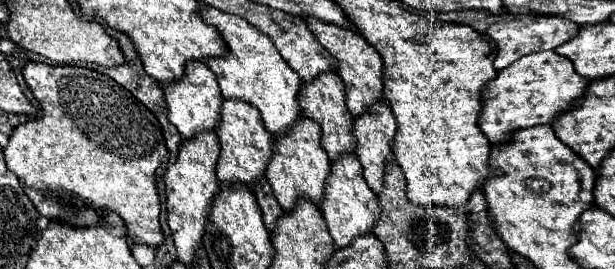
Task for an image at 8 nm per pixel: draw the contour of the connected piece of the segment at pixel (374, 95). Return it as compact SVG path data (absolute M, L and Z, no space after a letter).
M304 17L306 25L310 27L310 31L314 33L314 37L320 41L320 45L336 59L338 65L338 75L344 81L344 93L346 93L346 105L348 111L352 115L362 113L364 109L368 109L372 103L376 103L378 99L382 99L382 69L384 63L378 55L376 49L372 49L364 37L360 37L360 33L348 29L348 27L338 27L326 21L318 21L314 17Z

